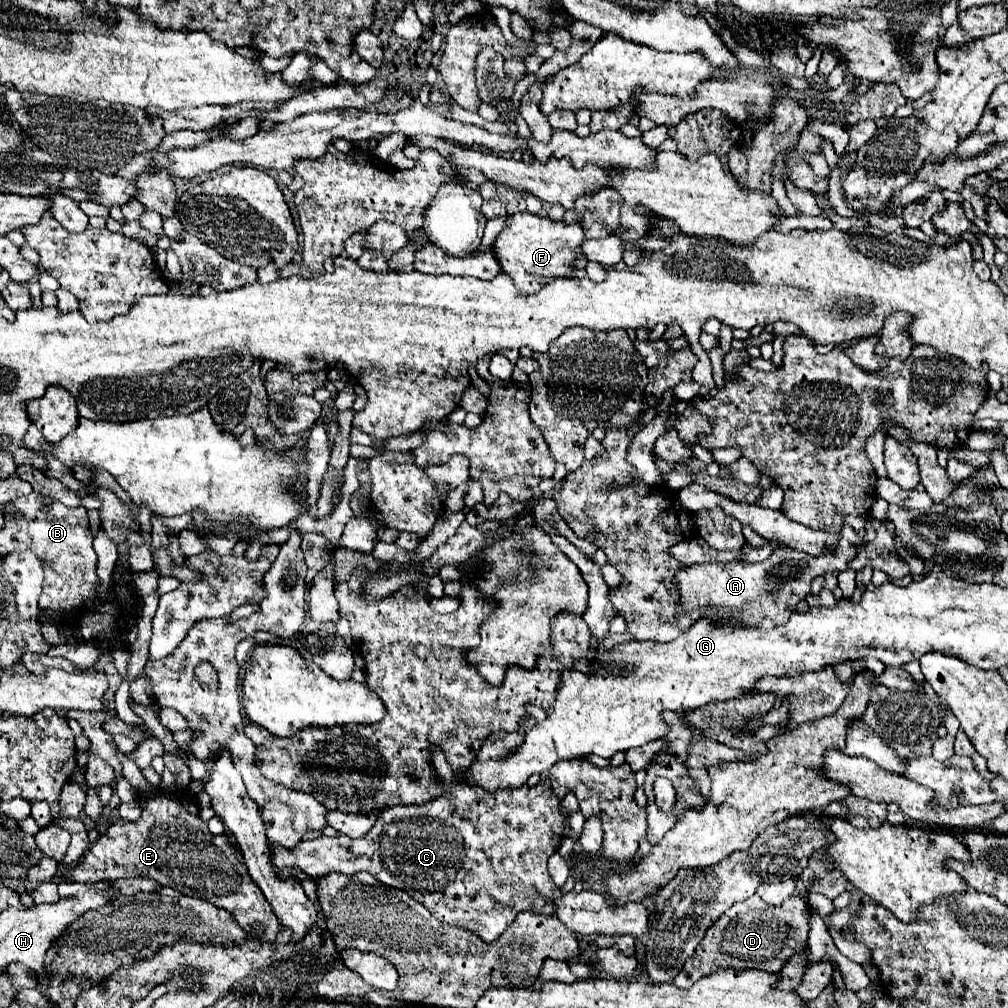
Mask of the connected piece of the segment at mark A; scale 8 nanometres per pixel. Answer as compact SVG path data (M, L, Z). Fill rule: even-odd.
M844 526L840 530L840 544L836 544L836 552L824 552L824 556L808 556L798 550L774 548L770 558L756 564L742 560L734 560L730 564L692 564L676 576L676 586L682 594L680 604L686 610L712 608L712 618L724 616L742 620L744 624L760 624L762 618L772 616L776 624L784 624L796 610L798 600L806 598L810 592L810 582L816 576L846 570L848 560L856 558L862 542L864 540L858 538L852 526Z

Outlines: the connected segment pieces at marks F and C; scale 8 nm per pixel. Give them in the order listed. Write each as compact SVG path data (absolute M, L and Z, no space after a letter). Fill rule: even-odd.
M518 212L506 218L506 226L496 236L496 260L500 260L500 270L512 276L516 290L524 296L538 292L548 280L560 276L572 276L572 264L582 256L580 244L584 242L584 232L580 224L566 226L564 222L552 222L548 216L540 218L530 212Z
M542 780L536 786L524 784L520 788L500 788L498 792L492 792L492 796L488 796L488 792L480 792L478 788L460 784L460 788L452 788L452 792L444 792L442 796L420 806L384 808L364 838L352 840L348 836L320 836L300 842L294 850L280 848L280 856L274 852L274 864L276 868L296 866L312 878L332 872L350 876L368 872L380 880L380 884L408 892L416 902L422 902L434 918L468 928L484 942L492 942L524 910L546 916L554 914L552 900L560 900L562 892L554 886L546 870L546 862L560 848L564 834L566 816L548 780Z

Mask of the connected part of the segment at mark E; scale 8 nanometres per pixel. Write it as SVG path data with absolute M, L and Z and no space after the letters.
M158 788L154 796L148 796L148 798L140 796L138 800L142 800L140 818L136 822L116 820L114 824L110 824L110 828L94 842L94 846L88 848L82 860L70 868L68 880L100 882L100 880L118 880L118 878L150 878L150 880L156 880L160 886L170 886L186 896L200 896L202 900L218 908L224 908L234 916L234 920L244 930L252 930L258 924L262 924L264 932L260 934L260 938L272 942L276 934L282 930L282 924L272 912L272 906L268 904L268 900L264 900L264 894L260 892L260 888L252 884L252 878L244 868L240 850L232 844L232 840L226 834L216 836L208 830L208 824L200 818L198 802L192 800L192 792L188 788L174 788L172 792Z

